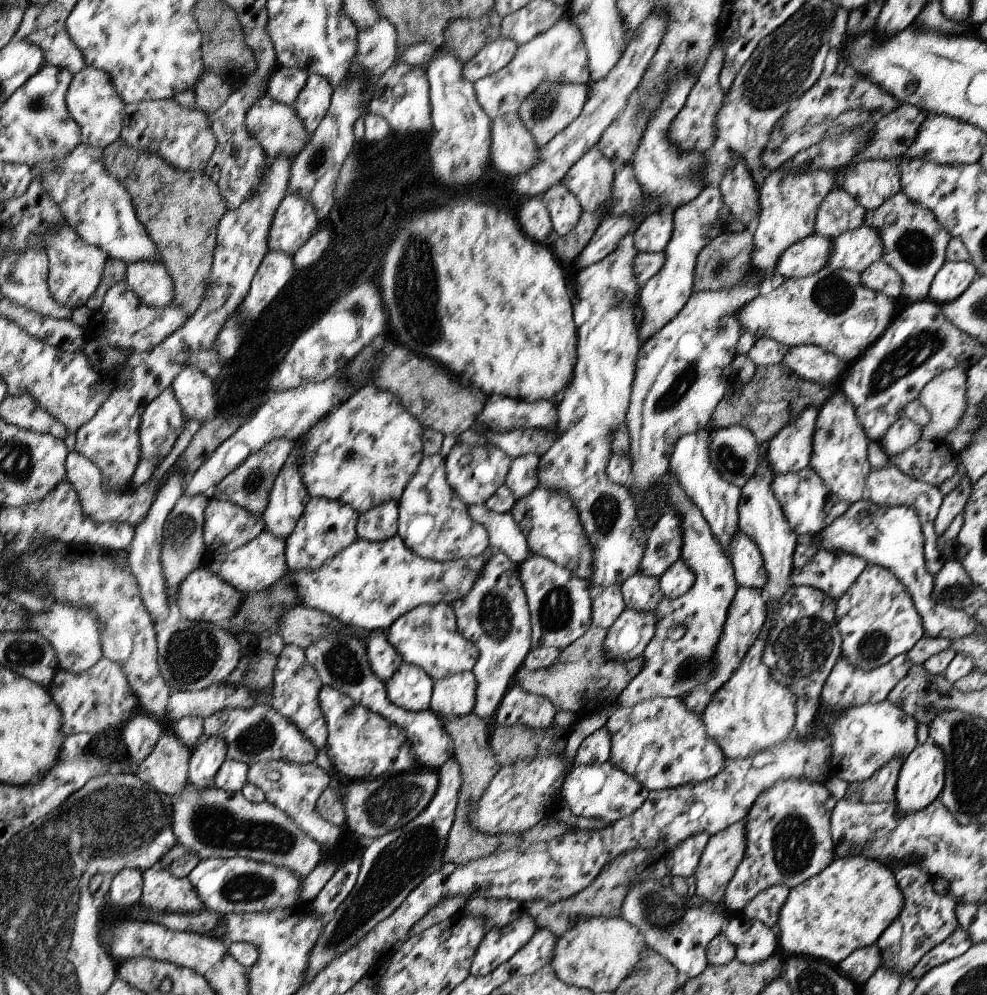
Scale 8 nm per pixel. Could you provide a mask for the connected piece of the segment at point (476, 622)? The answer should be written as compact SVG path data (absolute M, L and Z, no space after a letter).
M502 551L493 552L471 592L454 602L454 609L460 634L479 650L479 660L472 670L477 680L473 713L486 721L493 721L496 709L513 684L515 672L532 649L530 606L519 577L519 565Z

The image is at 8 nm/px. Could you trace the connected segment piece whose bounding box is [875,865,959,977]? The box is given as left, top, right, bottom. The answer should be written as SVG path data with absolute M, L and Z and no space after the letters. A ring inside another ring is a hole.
M904 865L894 873L905 898L904 908L875 943L881 950L885 966L892 973L898 972L905 977L926 953L946 940L959 926L957 902L934 876L920 866Z

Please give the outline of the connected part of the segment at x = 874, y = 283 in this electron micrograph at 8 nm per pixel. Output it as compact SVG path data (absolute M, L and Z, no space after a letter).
M884 259L873 262L861 272L861 283L869 289L884 293L887 297L900 300L902 277Z

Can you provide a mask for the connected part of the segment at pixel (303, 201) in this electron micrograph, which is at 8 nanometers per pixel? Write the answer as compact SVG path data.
M286 195L276 209L271 225L269 250L293 257L321 227L316 206L302 195Z

